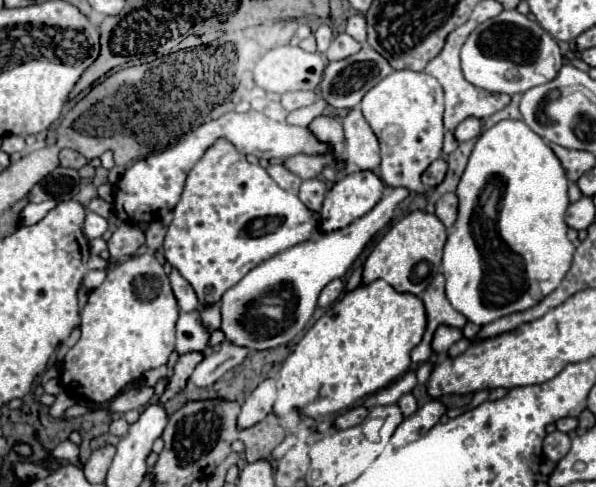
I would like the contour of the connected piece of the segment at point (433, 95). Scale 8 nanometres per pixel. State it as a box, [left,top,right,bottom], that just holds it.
[360,70,444,192]

